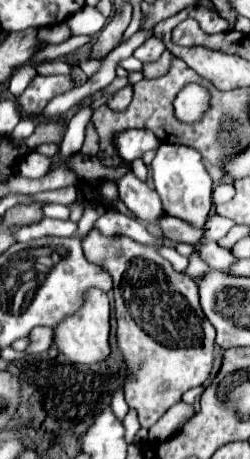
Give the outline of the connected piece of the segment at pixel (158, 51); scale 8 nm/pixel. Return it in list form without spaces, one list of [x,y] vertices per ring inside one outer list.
[[[151,36],[143,46],[139,46],[133,52],[133,56],[137,60],[141,60],[143,64],[147,64],[147,62],[157,62],[159,56],[163,54],[163,50],[165,50],[165,44],[161,44],[161,40],[157,40],[155,36]]]

